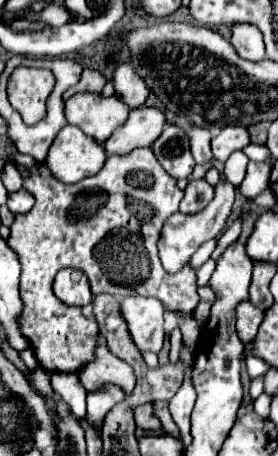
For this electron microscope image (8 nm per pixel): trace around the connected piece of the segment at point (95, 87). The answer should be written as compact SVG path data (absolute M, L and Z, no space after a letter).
M85 67L83 73L81 73L81 79L77 85L73 85L69 91L65 91L63 99L69 99L71 95L75 95L77 91L101 91L103 85L107 83L105 75L97 69L91 69L91 67Z

